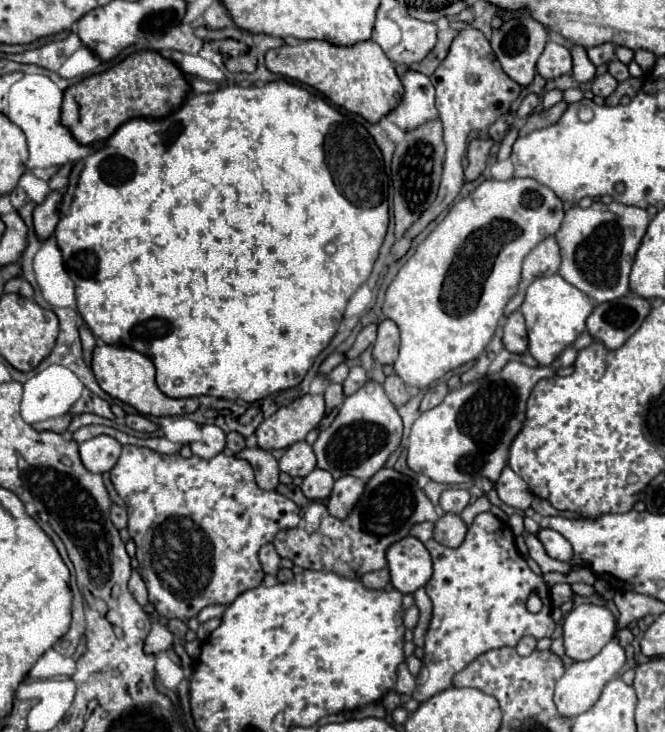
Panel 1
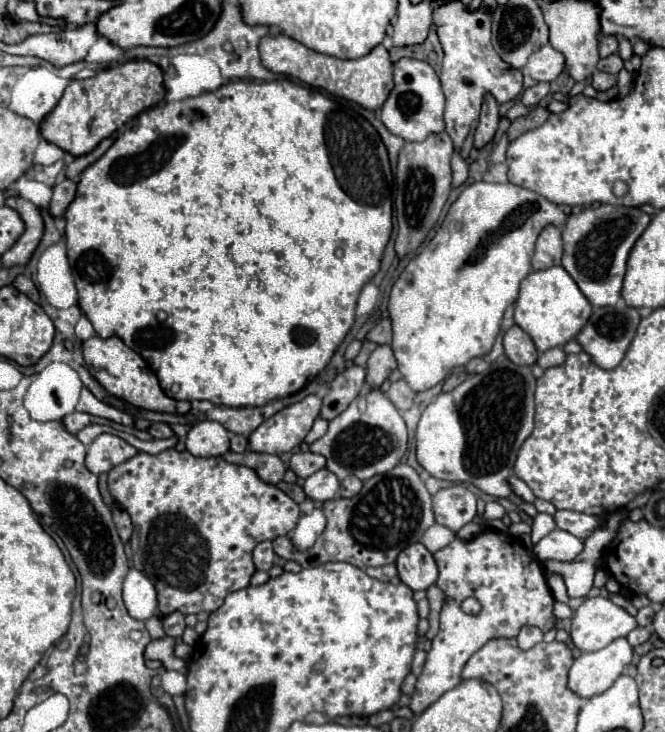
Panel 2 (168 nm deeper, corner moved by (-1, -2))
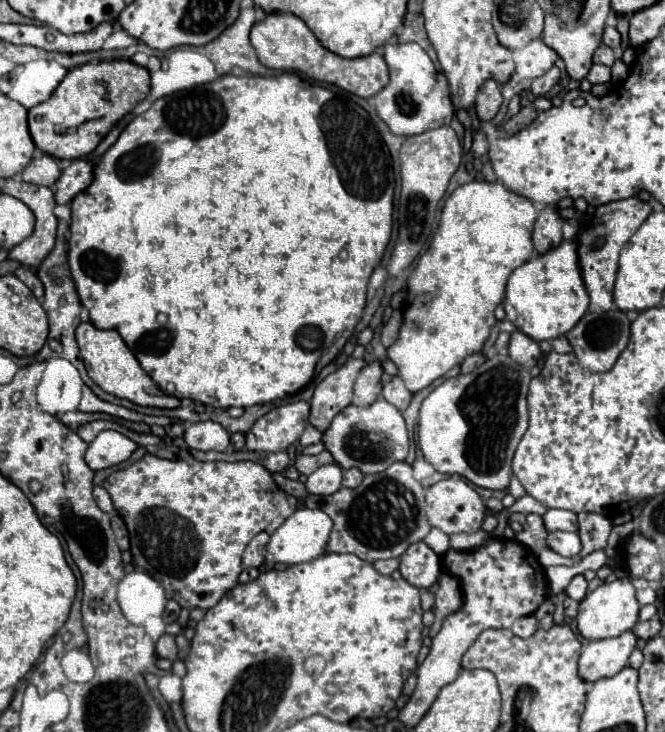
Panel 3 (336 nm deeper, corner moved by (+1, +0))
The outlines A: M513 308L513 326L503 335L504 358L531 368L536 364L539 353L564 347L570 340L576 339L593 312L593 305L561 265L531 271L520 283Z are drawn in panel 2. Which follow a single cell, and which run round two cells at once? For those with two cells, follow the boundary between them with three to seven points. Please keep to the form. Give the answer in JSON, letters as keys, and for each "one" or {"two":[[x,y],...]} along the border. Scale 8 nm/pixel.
{"A":{"two":[[514,321],[529,335],[539,352]]}}

